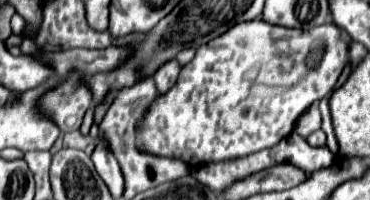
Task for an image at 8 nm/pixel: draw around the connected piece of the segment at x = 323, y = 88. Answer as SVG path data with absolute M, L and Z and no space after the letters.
M263 19L237 23L223 37L217 37L213 43L199 47L193 61L181 69L175 87L171 87L169 93L155 97L137 131L139 147L159 157L183 159L191 167L269 149L293 131L297 119L303 115L303 111L309 109L313 101L319 101L331 93L343 67L351 59L349 43L351 39L345 35L345 31L333 23L313 27L313 31L285 29L265 23Z

